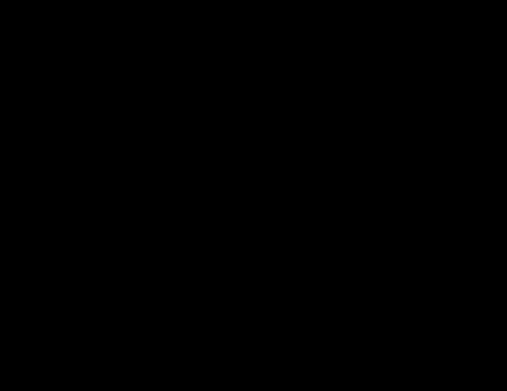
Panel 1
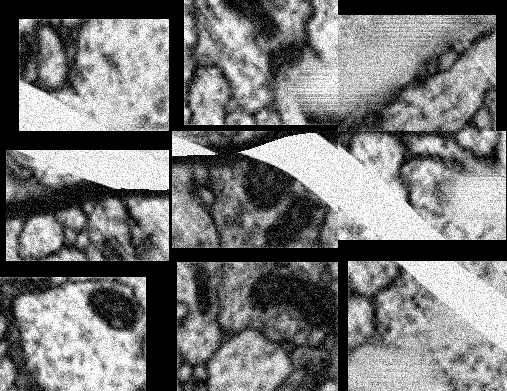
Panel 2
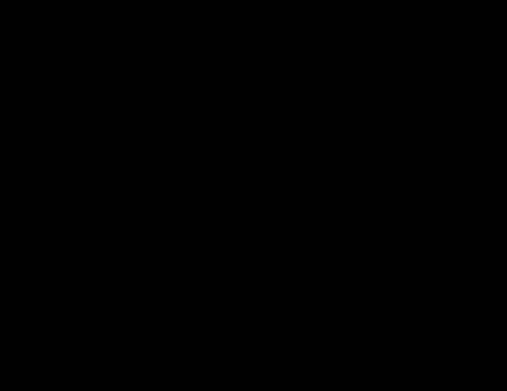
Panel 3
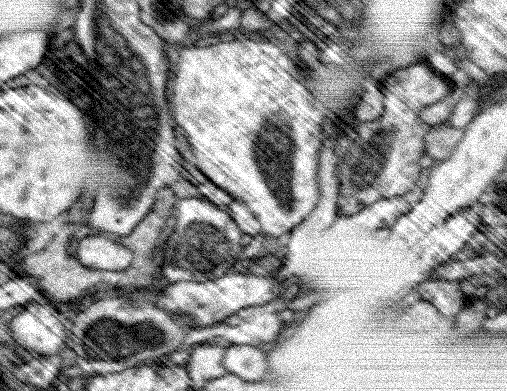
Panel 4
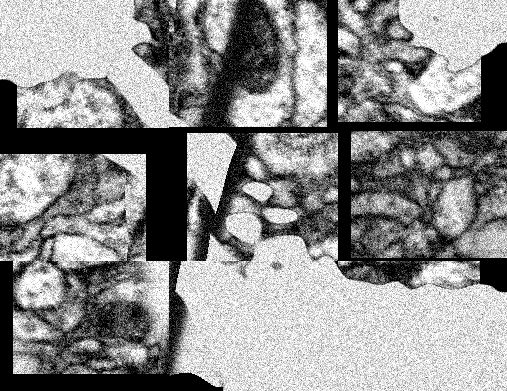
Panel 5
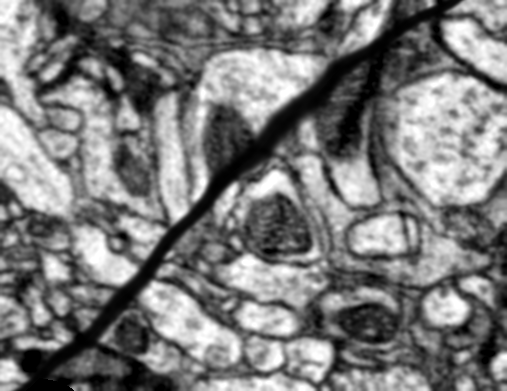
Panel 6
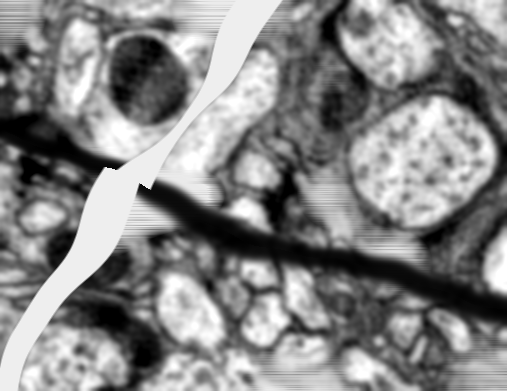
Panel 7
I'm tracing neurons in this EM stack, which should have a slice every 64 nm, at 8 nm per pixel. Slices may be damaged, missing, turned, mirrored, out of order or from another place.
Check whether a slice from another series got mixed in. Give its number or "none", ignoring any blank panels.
2

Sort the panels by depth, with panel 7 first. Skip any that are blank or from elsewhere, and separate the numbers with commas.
7, 5, 6, 4

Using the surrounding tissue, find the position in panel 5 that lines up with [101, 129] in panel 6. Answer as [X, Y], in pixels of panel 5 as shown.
[368, 41]

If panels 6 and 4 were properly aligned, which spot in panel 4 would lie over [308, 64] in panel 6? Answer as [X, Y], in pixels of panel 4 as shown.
[195, 54]

